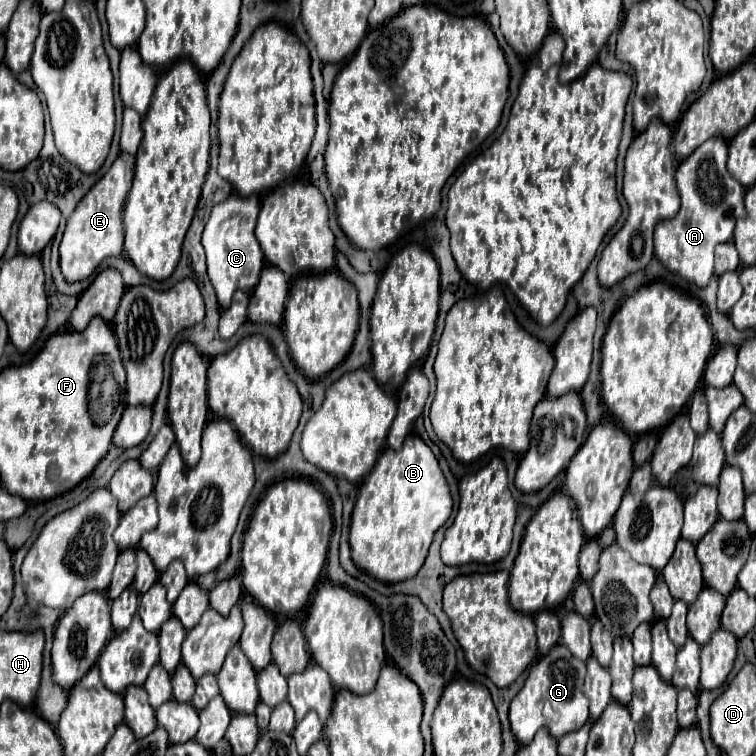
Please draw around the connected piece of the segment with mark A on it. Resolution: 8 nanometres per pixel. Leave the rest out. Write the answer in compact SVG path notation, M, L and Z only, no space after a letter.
M707 139L699 151L683 159L675 171L677 189L681 193L681 209L673 219L663 219L655 225L655 255L673 273L705 287L713 277L713 249L729 241L735 219L743 213L745 189L727 173L727 141Z

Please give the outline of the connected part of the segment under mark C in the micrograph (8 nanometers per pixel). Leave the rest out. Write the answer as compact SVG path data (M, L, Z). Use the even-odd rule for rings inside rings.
M237 193L229 195L225 201L211 209L209 221L203 231L203 247L207 253L207 275L217 293L217 301L223 309L231 305L231 297L237 289L253 291L259 281L259 271L263 267L263 251L255 239L255 219L259 215L259 197L241 197Z

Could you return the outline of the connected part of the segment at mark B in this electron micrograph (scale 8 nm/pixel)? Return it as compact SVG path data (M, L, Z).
M409 435L401 451L393 451L391 447L383 449L371 473L365 477L363 485L359 487L359 497L353 507L351 531L349 531L353 563L359 569L367 571L371 577L387 583L397 583L413 577L425 561L435 531L449 519L451 509L453 509L453 501L451 501L447 481L441 473L439 461L435 459L433 451L423 443L419 435Z

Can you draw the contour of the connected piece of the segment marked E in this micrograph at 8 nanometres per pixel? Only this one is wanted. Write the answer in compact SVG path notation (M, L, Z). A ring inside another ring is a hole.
M119 153L109 171L85 193L83 203L75 209L75 215L67 221L59 255L61 271L69 283L87 279L105 257L117 257L123 251L123 203L135 175L135 157Z

